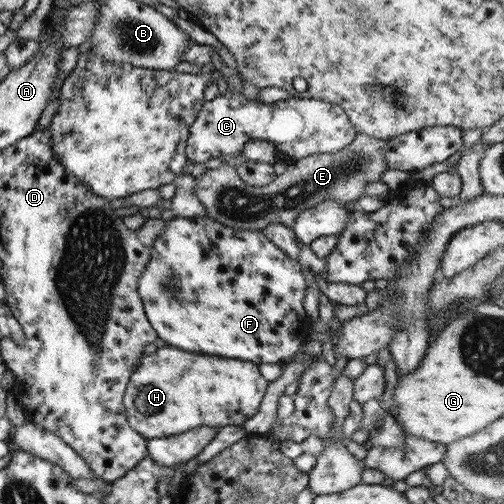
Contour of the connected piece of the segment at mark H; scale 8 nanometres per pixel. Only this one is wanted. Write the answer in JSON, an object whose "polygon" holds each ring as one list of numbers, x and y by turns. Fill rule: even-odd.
{"polygon":[[157,347,152,354,143,354,135,364,135,369,126,384,122,404,132,430,145,440,164,438,185,433,199,426,241,427,247,419,257,413,267,386,267,380,262,378,258,366,252,362,241,361,239,364,237,358,219,358,219,356,191,354,175,348]]}

